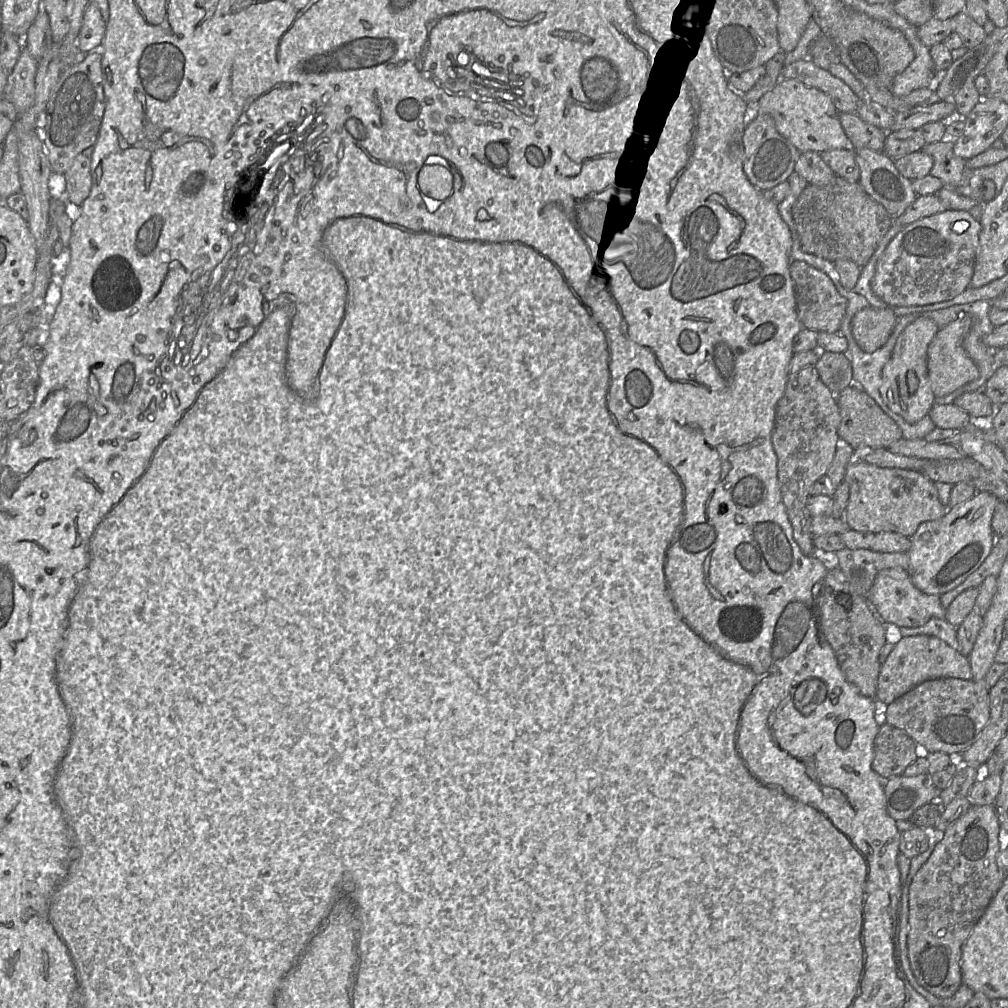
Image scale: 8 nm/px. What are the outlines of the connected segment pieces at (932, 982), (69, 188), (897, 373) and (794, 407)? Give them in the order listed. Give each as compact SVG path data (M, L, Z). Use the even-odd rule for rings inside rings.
M971 806L965 815L946 826L941 840L910 884L908 958L917 982L942 1000L952 998L962 985L960 960L963 945L1006 878L997 865L997 856L1004 846L1005 834L994 806Z
M84 153L79 154L64 173L64 180L68 202L81 206L91 190L91 159Z
M927 318L910 323L896 340L891 358L882 370L880 394L884 403L908 423L916 423L928 415L935 405L935 396L927 369L928 347L938 331L936 323Z
M814 365L789 375L783 396L776 408L772 445L777 455L777 478L782 502L793 530L793 538L804 555L817 555L810 531L811 517L806 510L810 488L829 469L841 445L837 428L840 422L836 395L821 381Z

